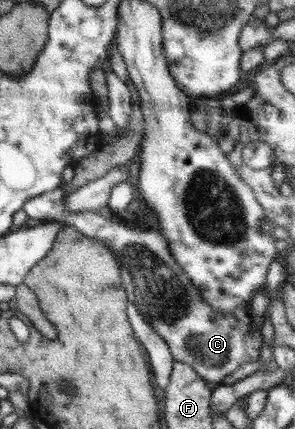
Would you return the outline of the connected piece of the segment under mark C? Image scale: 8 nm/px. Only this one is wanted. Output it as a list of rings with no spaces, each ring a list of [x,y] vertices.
[[[58,186],[27,200],[22,210],[28,218],[59,221],[89,239],[97,239],[110,246],[118,259],[129,303],[134,303],[144,321],[168,345],[176,361],[190,365],[202,379],[214,385],[221,383],[226,375],[240,365],[258,360],[263,336],[258,328],[254,328],[256,325],[252,326],[250,309],[240,306],[226,314],[214,310],[176,263],[170,252],[169,240],[162,233],[158,230],[126,228],[117,223],[117,220],[105,219],[97,211],[71,213],[65,207],[68,197],[69,193],[62,186]]]

